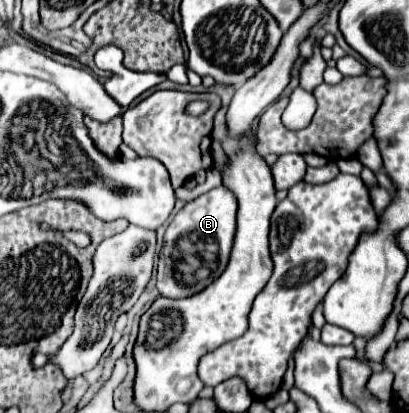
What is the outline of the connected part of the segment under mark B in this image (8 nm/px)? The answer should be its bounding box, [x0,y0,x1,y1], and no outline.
[157,185,237,298]

